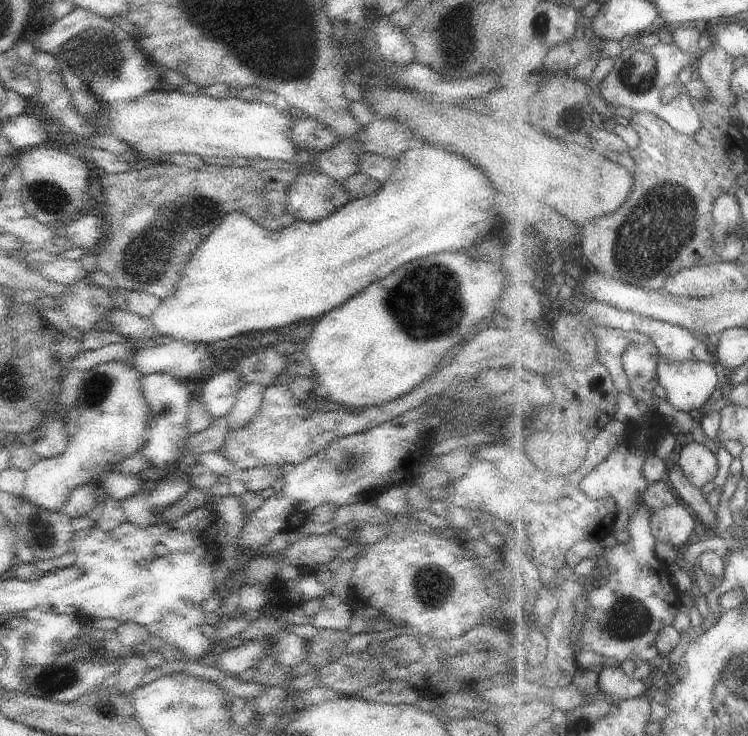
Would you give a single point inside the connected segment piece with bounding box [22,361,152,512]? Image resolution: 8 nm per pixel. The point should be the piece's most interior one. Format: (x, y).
(114, 419)

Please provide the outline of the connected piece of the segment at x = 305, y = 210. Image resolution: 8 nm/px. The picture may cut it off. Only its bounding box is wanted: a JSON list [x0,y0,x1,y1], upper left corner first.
[286,168,351,222]

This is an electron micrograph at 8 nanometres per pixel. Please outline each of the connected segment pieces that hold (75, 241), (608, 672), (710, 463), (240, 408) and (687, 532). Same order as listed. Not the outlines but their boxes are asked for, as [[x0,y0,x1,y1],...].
[[66,214,107,250],[598,665,650,703],[679,441,720,488],[228,382,266,430],[652,501,699,549]]

